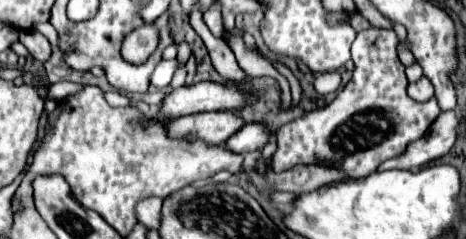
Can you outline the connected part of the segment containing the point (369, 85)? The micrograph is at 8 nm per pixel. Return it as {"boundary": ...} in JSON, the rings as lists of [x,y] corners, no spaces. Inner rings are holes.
{"boundary":[[[368,28],[358,32],[352,44],[352,60],[356,64],[350,82],[326,106],[278,126],[278,150],[272,156],[272,170],[282,172],[296,164],[330,164],[342,168],[348,178],[362,178],[378,170],[390,158],[396,158],[406,146],[430,128],[440,114],[436,98],[416,102],[408,96],[408,78],[404,64],[396,54],[396,32]]]}

